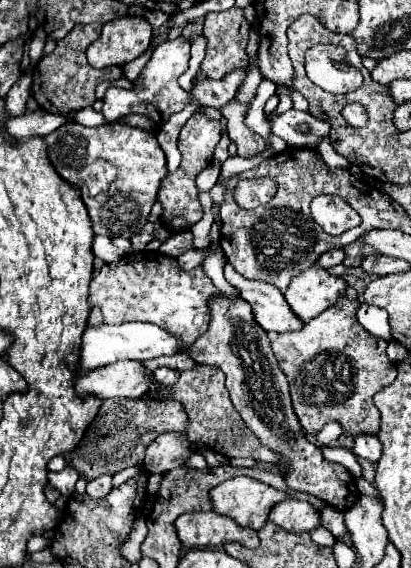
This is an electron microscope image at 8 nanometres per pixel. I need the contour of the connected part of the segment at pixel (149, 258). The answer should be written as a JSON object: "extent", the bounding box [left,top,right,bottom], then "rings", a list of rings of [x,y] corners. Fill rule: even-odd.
{"extent":[90,252,218,344],"rings":[[[134,252],[118,264],[104,264],[90,282],[90,304],[100,308],[104,322],[154,322],[192,344],[210,326],[208,298],[218,294],[202,268],[182,270],[176,258],[160,252]]]}

